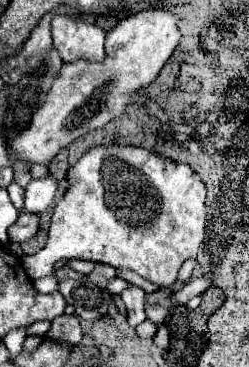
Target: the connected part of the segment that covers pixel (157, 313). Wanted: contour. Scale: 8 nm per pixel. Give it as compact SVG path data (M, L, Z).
M156 304L156 306L148 306L148 308L146 308L146 316L148 316L154 324L162 324L162 322L166 320L168 314L170 314L170 308L160 306L160 304Z

